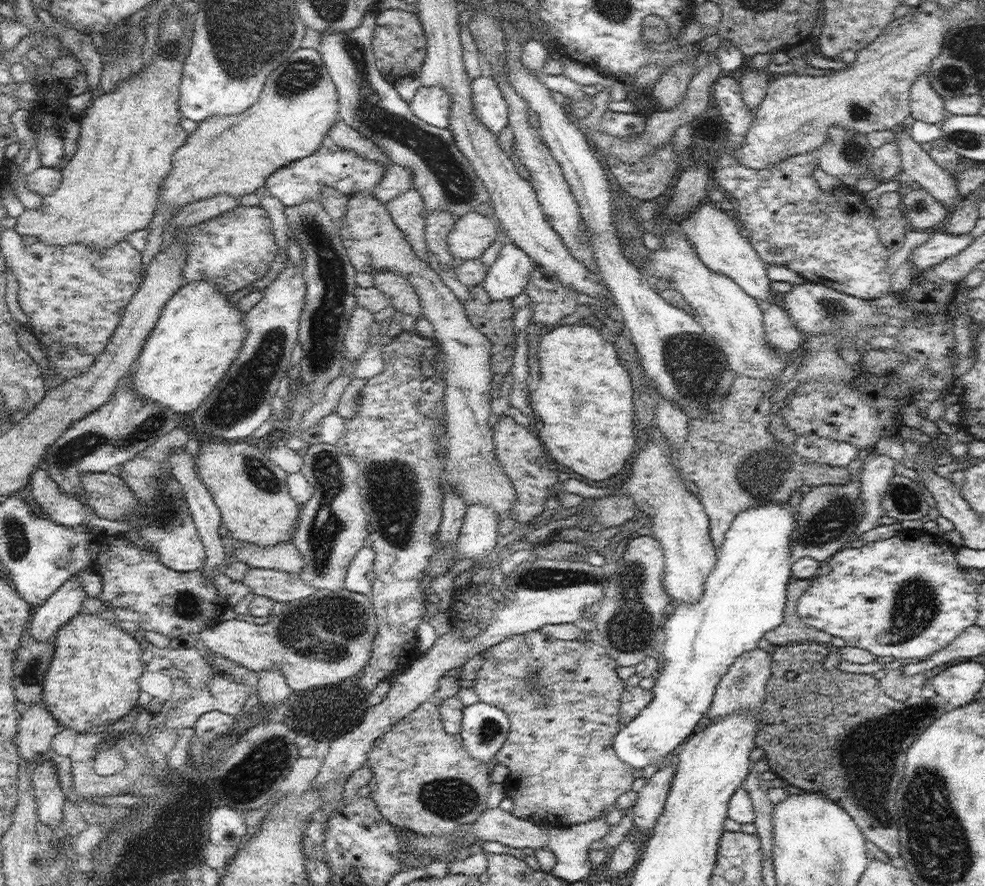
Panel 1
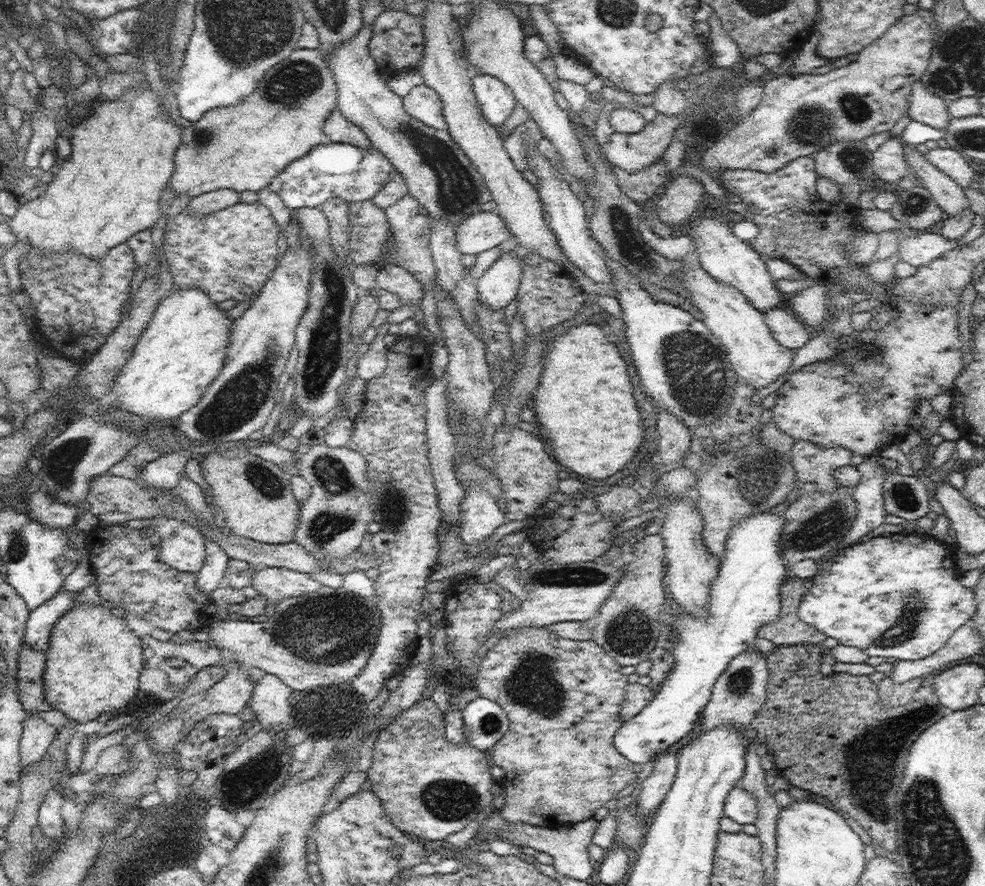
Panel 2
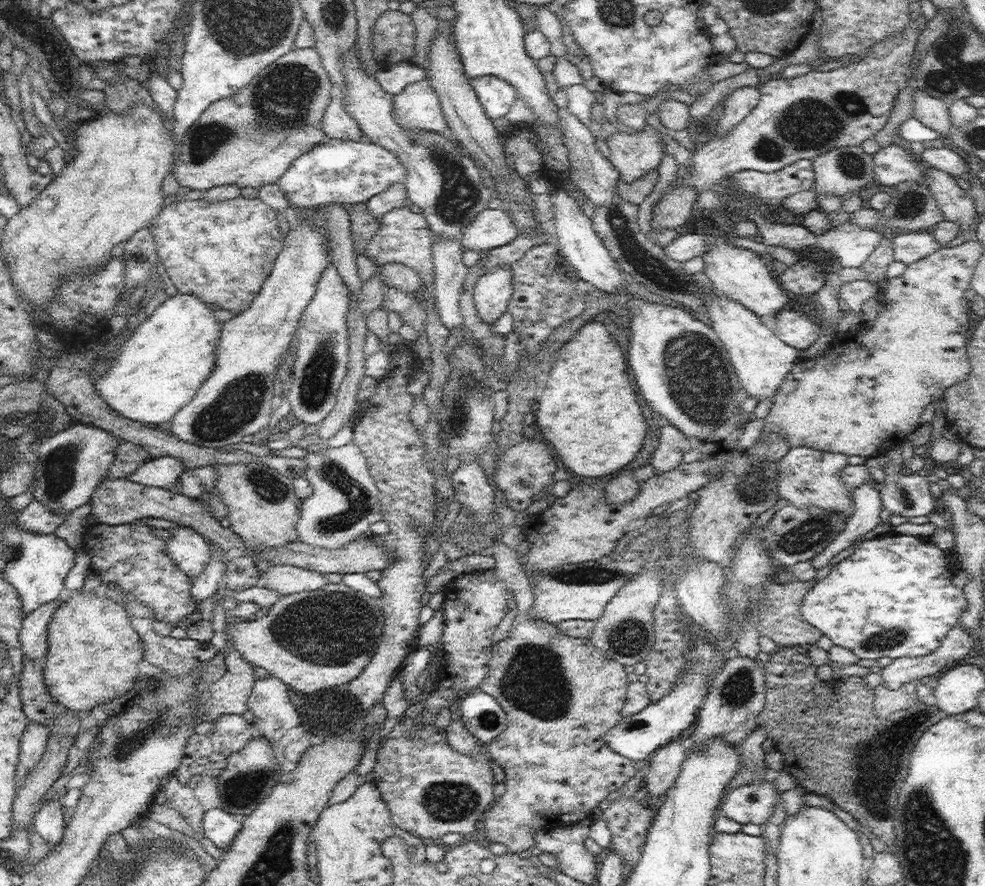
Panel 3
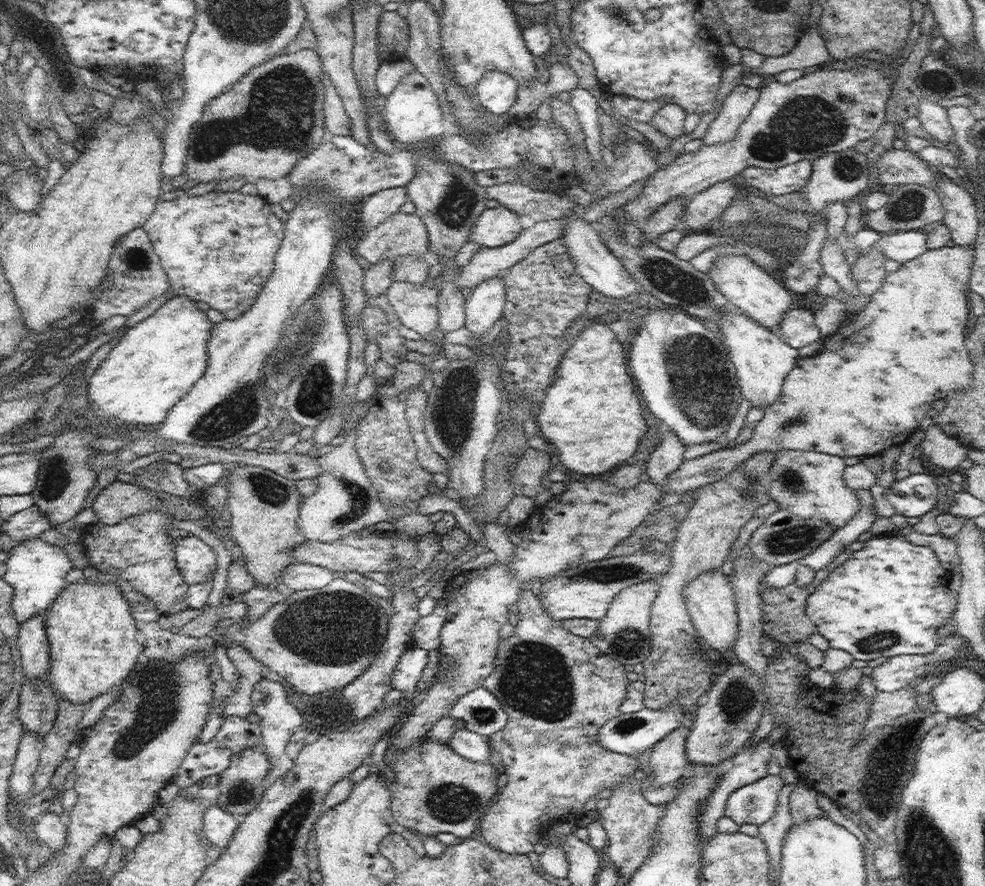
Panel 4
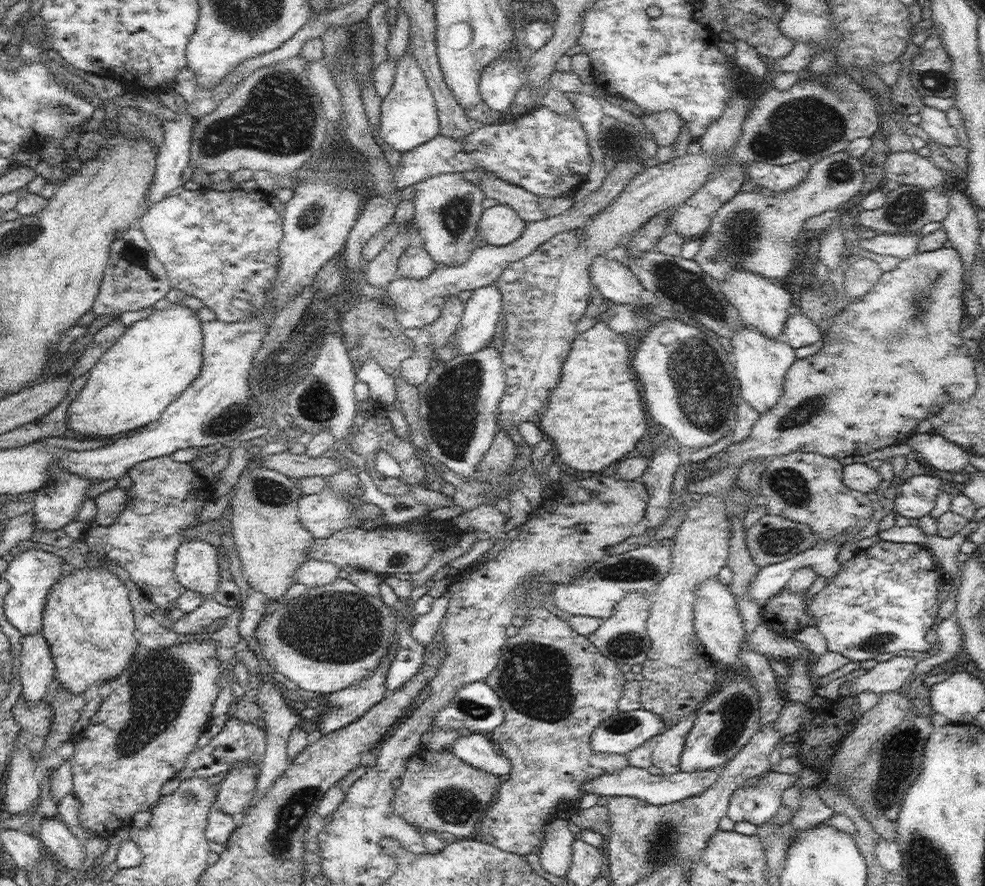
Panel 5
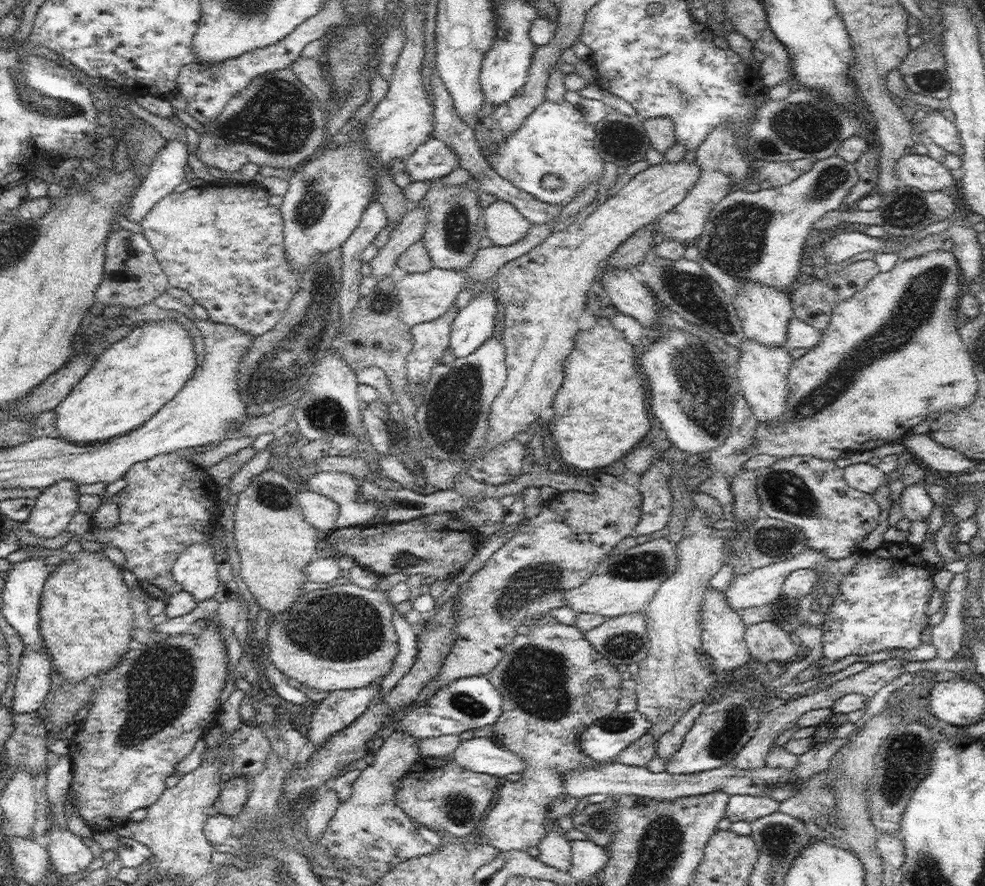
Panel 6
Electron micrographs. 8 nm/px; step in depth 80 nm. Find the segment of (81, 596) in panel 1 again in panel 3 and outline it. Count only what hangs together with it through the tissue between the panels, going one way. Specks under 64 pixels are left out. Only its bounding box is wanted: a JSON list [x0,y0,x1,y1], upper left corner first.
[19,598,61,665]

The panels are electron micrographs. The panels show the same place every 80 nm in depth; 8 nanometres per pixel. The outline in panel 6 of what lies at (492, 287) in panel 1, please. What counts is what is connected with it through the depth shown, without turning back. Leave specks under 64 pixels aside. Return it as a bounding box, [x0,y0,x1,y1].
[449,292,496,357]

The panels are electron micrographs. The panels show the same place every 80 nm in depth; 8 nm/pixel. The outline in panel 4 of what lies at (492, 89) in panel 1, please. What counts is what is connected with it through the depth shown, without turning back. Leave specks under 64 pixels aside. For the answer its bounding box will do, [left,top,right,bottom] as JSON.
[474,70,519,114]

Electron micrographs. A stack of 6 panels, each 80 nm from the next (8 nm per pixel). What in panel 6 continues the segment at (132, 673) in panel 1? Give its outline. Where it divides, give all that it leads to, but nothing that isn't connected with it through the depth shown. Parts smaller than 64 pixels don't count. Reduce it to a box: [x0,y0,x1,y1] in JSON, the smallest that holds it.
[39,551,135,687]

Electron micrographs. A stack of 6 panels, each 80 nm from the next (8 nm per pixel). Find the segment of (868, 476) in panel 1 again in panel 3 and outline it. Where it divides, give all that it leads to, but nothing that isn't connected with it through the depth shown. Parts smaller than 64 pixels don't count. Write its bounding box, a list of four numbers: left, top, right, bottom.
[812,479,883,569]

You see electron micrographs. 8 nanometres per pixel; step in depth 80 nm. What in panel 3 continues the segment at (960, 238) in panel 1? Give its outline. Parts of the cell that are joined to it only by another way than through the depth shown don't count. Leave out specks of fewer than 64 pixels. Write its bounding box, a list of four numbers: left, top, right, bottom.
[892,230,940,265]

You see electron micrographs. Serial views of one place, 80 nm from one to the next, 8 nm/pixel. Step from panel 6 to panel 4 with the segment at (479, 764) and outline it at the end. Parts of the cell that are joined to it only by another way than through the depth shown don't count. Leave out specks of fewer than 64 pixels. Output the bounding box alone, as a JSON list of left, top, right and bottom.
[448,727,492,764]

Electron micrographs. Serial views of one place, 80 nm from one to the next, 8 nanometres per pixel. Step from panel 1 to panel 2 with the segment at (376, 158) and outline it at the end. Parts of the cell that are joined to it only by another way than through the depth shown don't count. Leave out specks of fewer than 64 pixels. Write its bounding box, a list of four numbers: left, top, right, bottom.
[323,106,373,148]

